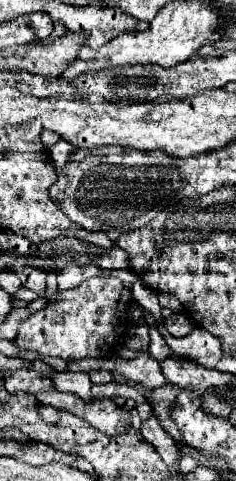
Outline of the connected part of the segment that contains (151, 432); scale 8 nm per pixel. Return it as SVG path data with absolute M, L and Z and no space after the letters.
M155 417L141 421L141 435L147 443L151 443L157 449L157 453L161 455L161 459L167 465L173 465L173 461L179 457L179 451L175 447L173 437L159 425L159 421Z

